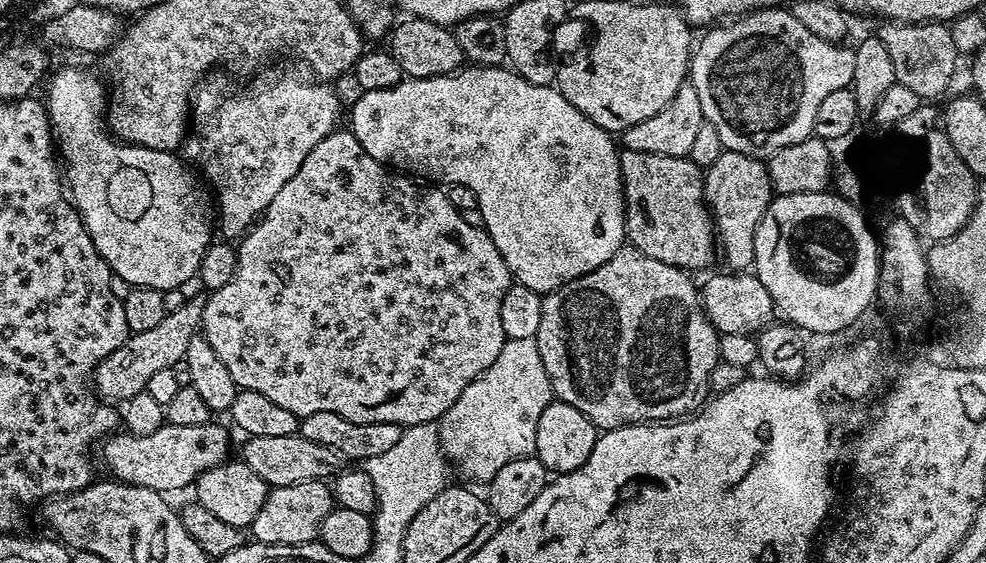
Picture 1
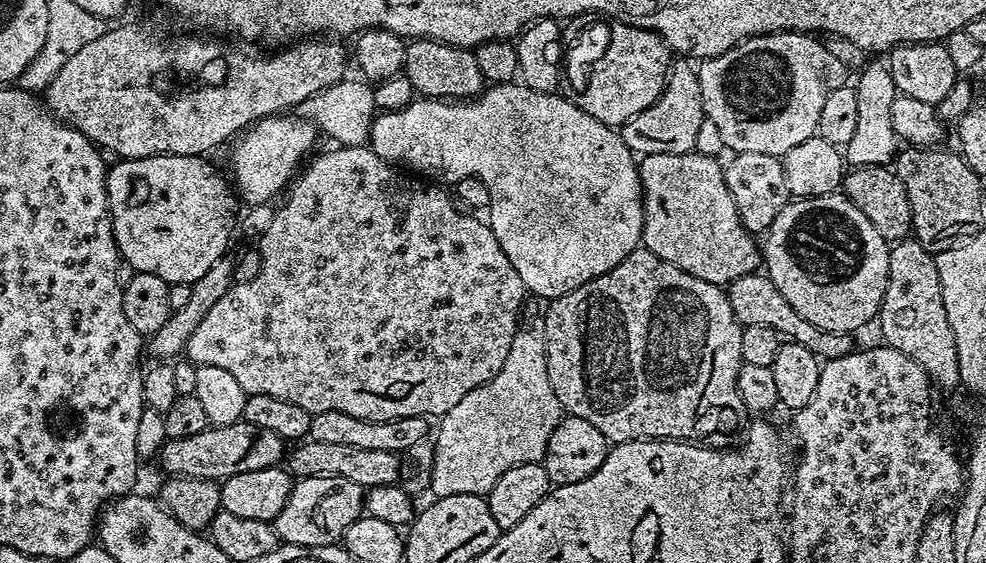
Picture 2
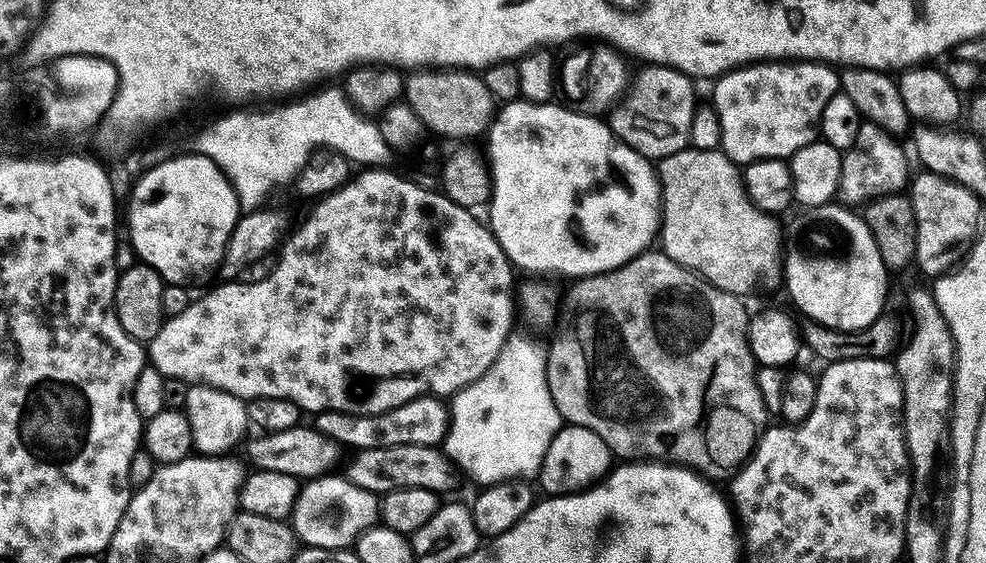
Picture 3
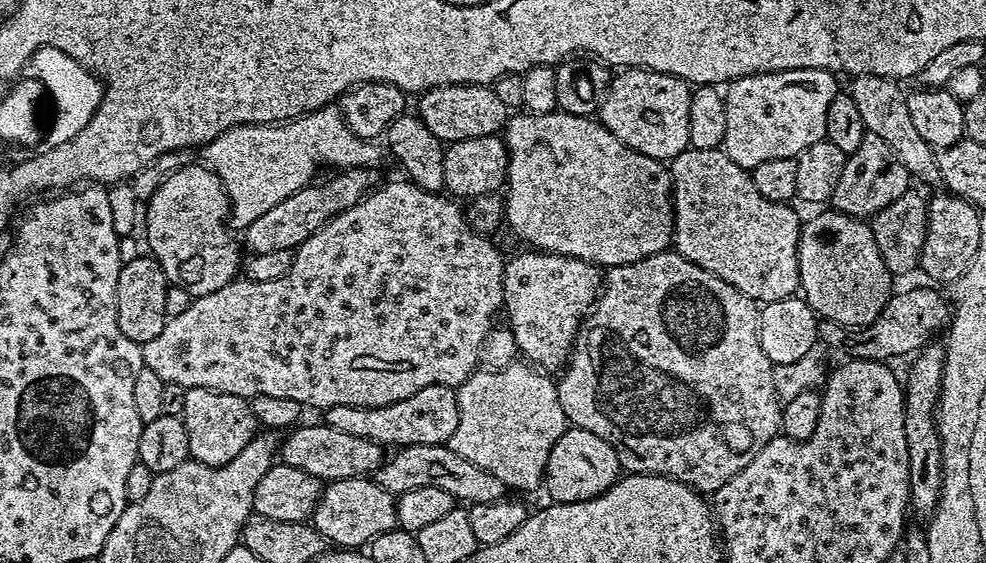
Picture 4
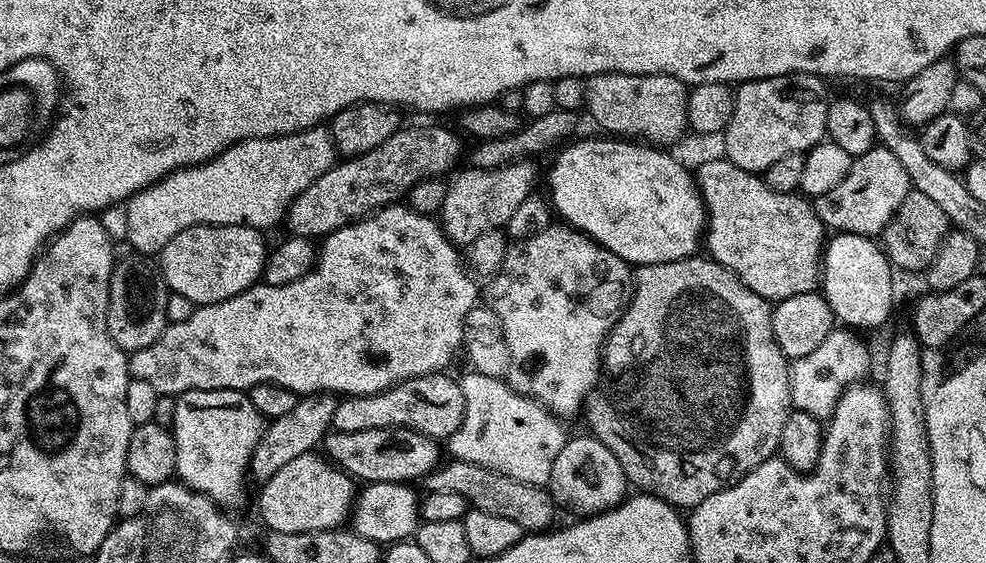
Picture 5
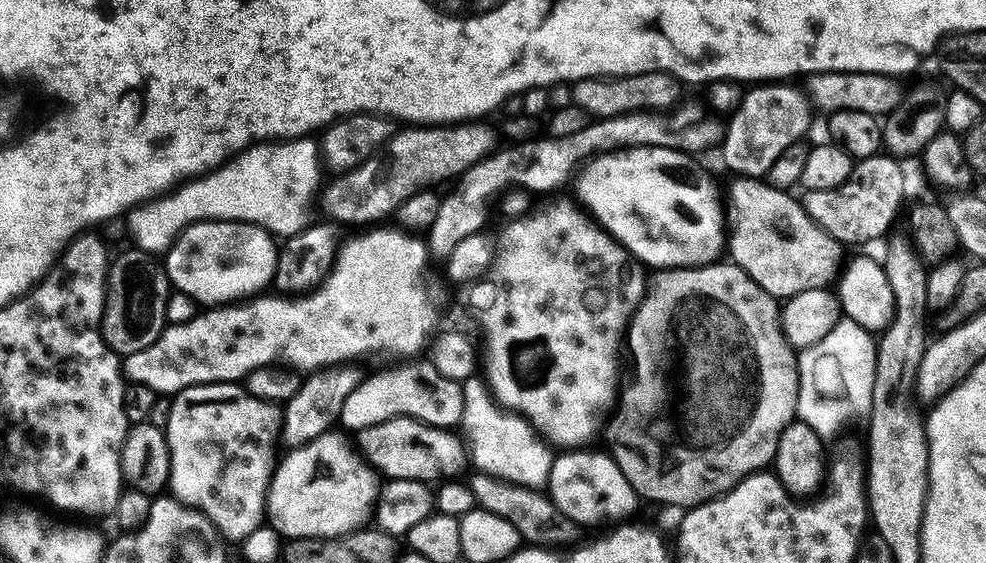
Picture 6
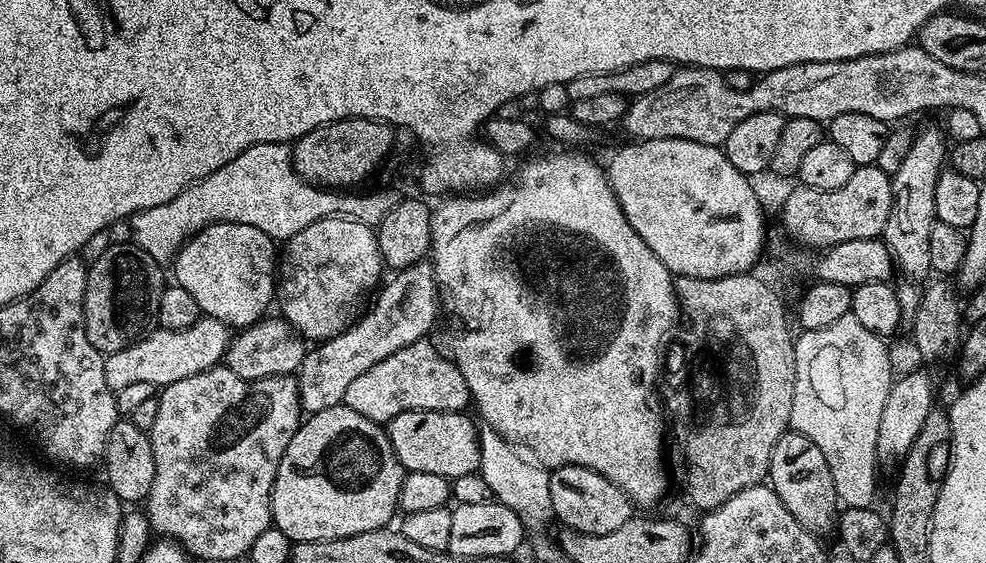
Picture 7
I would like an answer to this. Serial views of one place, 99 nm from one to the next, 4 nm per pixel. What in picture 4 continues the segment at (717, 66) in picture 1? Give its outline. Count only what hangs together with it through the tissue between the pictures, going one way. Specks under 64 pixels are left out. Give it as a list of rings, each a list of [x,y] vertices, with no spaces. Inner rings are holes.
[[[791,68],[781,72],[756,72],[731,81],[724,92],[726,102],[726,138],[722,151],[738,166],[751,170],[770,162],[770,158],[795,158],[806,146],[826,137],[826,110],[834,102],[838,85],[833,73],[821,68]]]

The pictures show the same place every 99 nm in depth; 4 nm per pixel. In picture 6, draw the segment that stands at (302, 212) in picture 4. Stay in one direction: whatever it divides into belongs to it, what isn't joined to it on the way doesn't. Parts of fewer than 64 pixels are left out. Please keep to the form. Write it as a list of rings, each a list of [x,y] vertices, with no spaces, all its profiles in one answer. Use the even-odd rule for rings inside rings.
[[[461,122],[459,124],[442,124],[439,126],[408,126],[405,127],[405,132],[397,131],[386,145],[386,153],[388,152],[388,157],[384,157],[384,154],[372,156],[369,160],[367,160],[366,163],[360,164],[358,167],[353,168],[352,171],[339,173],[339,175],[335,177],[336,181],[334,181],[328,189],[326,189],[327,187],[323,189],[322,200],[324,196],[325,210],[333,216],[333,218],[331,217],[333,221],[341,220],[341,222],[344,224],[364,224],[360,226],[368,226],[373,222],[383,221],[380,220],[383,218],[383,216],[391,217],[393,213],[395,213],[396,209],[399,208],[400,204],[402,202],[406,202],[406,198],[410,198],[414,194],[418,194],[419,192],[423,192],[425,190],[435,189],[437,187],[435,184],[440,184],[443,182],[443,180],[450,179],[451,176],[456,176],[455,178],[463,177],[464,172],[470,166],[474,166],[479,160],[485,160],[487,156],[491,156],[493,152],[497,151],[498,143],[496,144],[496,132],[491,128],[490,125],[484,123],[488,122]]]

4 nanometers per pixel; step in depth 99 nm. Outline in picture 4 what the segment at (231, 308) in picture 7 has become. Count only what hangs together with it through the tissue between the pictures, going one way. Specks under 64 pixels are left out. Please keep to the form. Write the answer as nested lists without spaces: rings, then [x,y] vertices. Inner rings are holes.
[[[189,162],[165,176],[146,201],[148,217],[143,217],[142,230],[144,226],[148,235],[147,251],[162,266],[169,285],[186,290],[194,298],[222,290],[237,279],[242,268],[241,245],[232,241],[233,233],[225,223],[230,212],[228,196],[216,190],[219,188],[219,178],[203,163]]]

